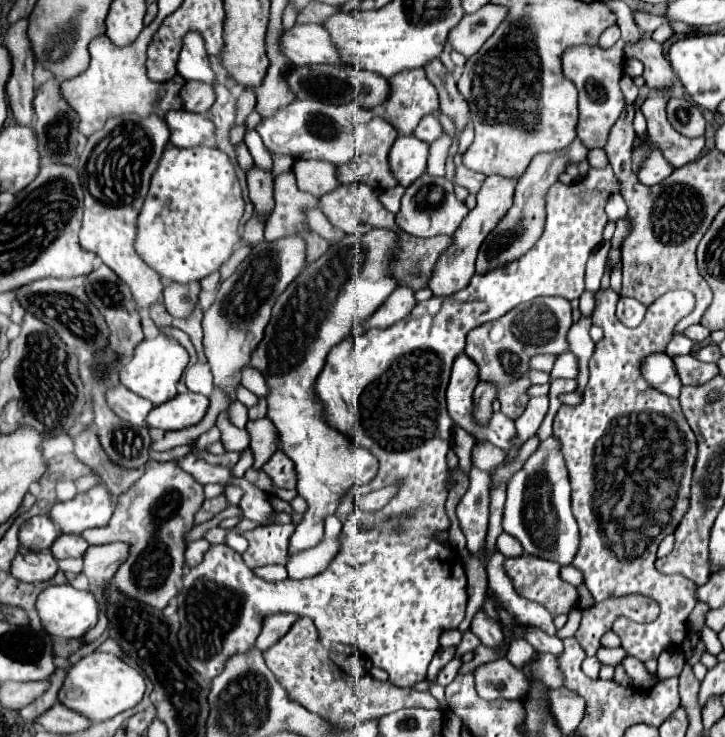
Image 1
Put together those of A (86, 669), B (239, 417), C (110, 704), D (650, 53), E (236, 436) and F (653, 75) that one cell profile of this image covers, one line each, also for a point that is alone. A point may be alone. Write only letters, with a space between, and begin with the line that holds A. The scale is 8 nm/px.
A C
B
D F
E

